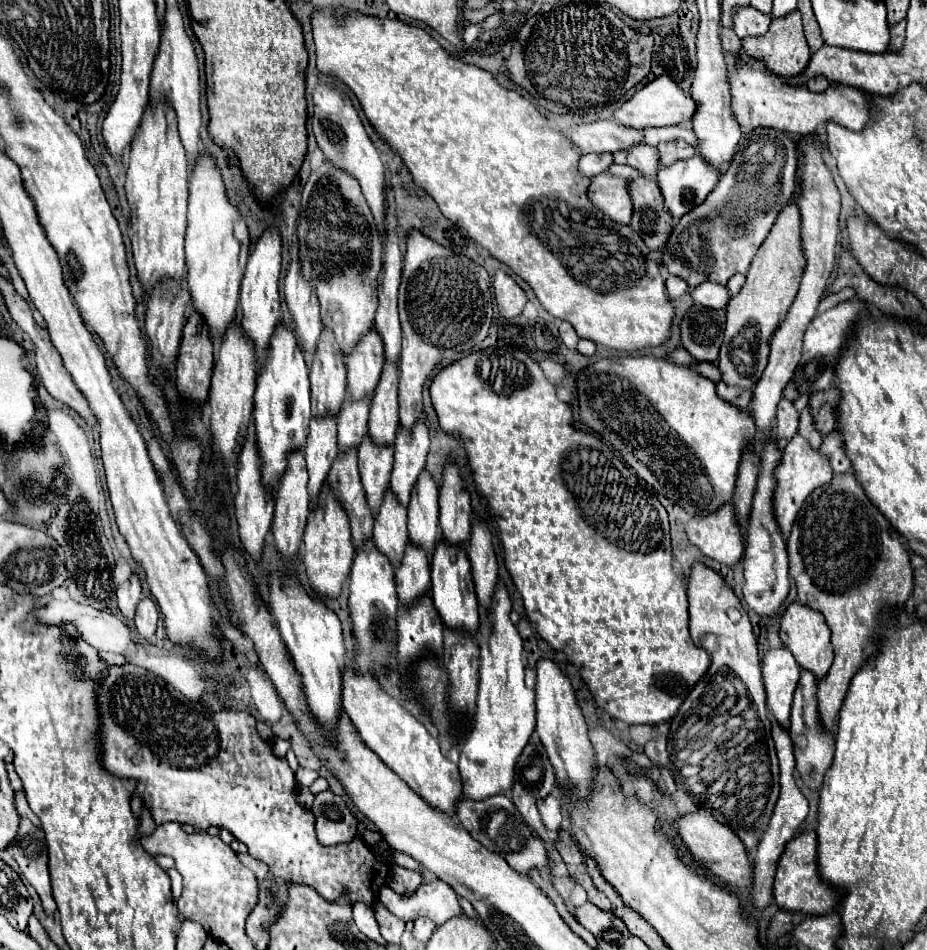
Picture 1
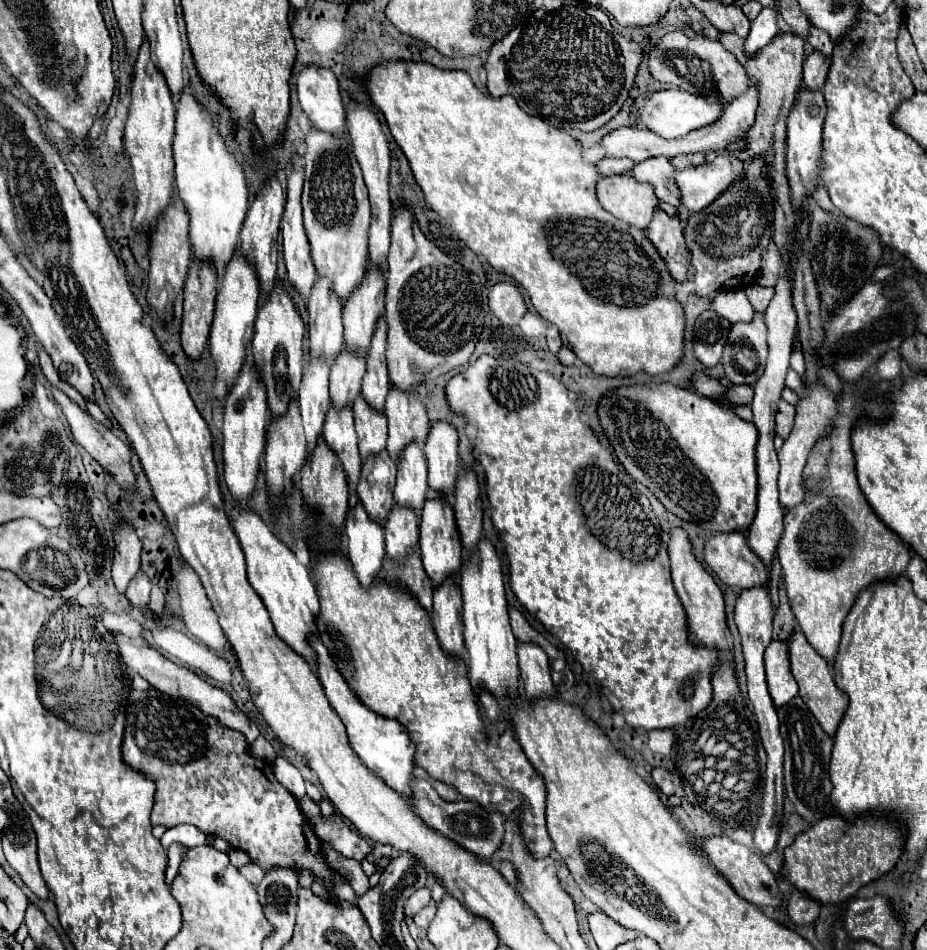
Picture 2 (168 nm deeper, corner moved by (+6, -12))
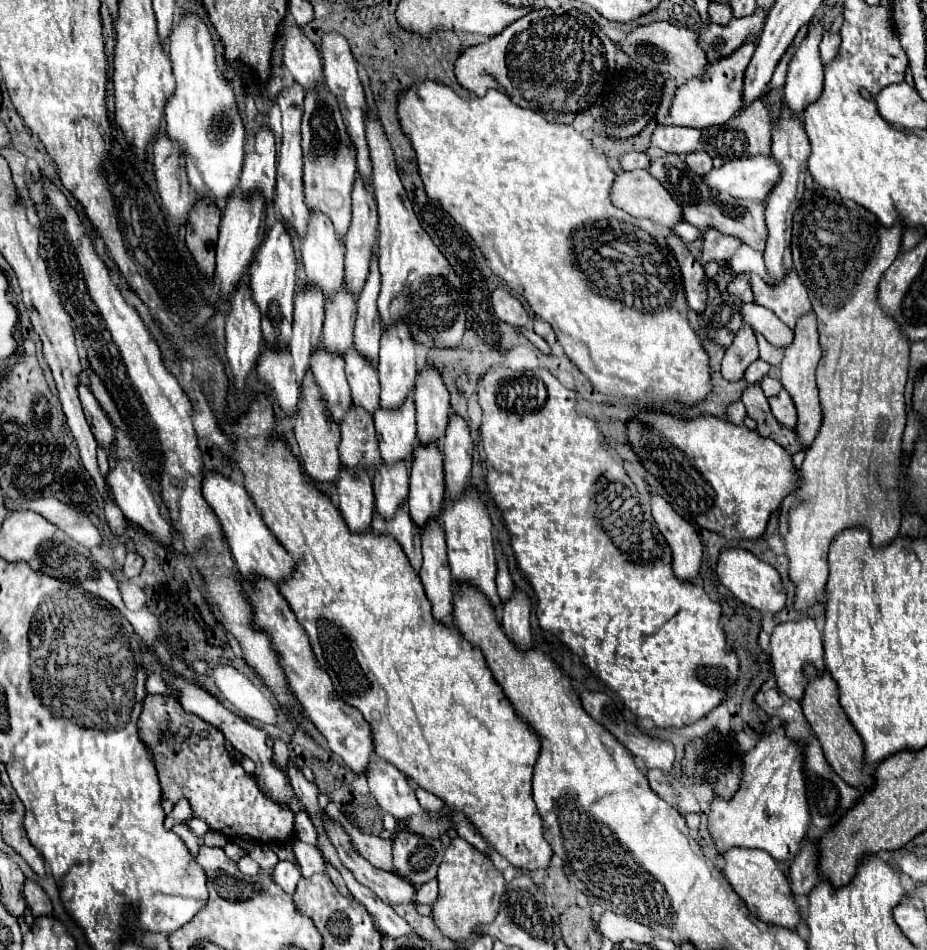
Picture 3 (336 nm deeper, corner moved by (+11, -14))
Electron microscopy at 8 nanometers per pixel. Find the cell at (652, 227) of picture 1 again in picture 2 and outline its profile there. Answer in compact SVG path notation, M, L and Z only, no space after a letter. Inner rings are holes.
M657 210L651 224L647 226L647 236L653 240L657 250L667 262L669 272L677 282L689 280L691 256L683 238L683 226L677 218L667 216L663 210Z

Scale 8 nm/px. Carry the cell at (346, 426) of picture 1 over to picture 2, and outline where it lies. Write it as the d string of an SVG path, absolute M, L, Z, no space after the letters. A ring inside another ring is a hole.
M343 346L343 352L331 364L331 400L335 406L345 408L353 406L355 398L361 392L361 382L365 376L365 360L349 348Z

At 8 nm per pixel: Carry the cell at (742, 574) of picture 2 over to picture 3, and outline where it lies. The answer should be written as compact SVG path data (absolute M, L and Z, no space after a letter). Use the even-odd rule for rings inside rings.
M724 548L718 556L716 574L718 574L720 582L732 592L734 598L760 610L762 614L776 614L786 604L786 592L782 588L778 572L770 564L758 560L752 552L748 552L744 548Z

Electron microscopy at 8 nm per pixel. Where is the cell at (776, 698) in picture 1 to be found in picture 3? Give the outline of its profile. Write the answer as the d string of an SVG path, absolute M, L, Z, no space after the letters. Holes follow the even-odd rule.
M800 620L800 622L784 622L778 624L770 636L770 656L772 656L772 668L778 688L794 700L800 700L804 694L806 678L802 674L802 666L806 662L812 662L818 670L824 670L824 650L822 650L822 634L818 632L814 620Z

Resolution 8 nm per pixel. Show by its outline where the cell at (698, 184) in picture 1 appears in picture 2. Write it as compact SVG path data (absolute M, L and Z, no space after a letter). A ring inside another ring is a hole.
M717 156L713 162L675 172L675 182L683 194L681 202L693 212L707 208L741 178L745 178L745 172L737 170L729 156Z

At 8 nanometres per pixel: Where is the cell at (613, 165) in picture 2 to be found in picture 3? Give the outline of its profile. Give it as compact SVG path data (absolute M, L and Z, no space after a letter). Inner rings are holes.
M626 152L618 160L622 170L634 170L634 168L646 168L650 164L648 156L644 152Z

